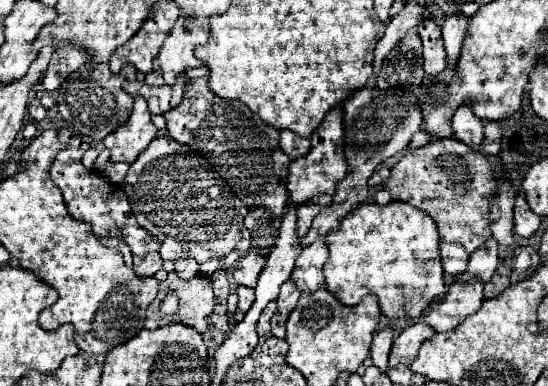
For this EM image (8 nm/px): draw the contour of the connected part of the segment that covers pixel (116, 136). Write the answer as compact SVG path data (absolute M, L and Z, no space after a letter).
M134 98L134 110L124 126L114 130L104 138L104 146L112 152L110 162L128 162L132 164L138 154L156 138L158 128L150 120L148 104L144 98Z

